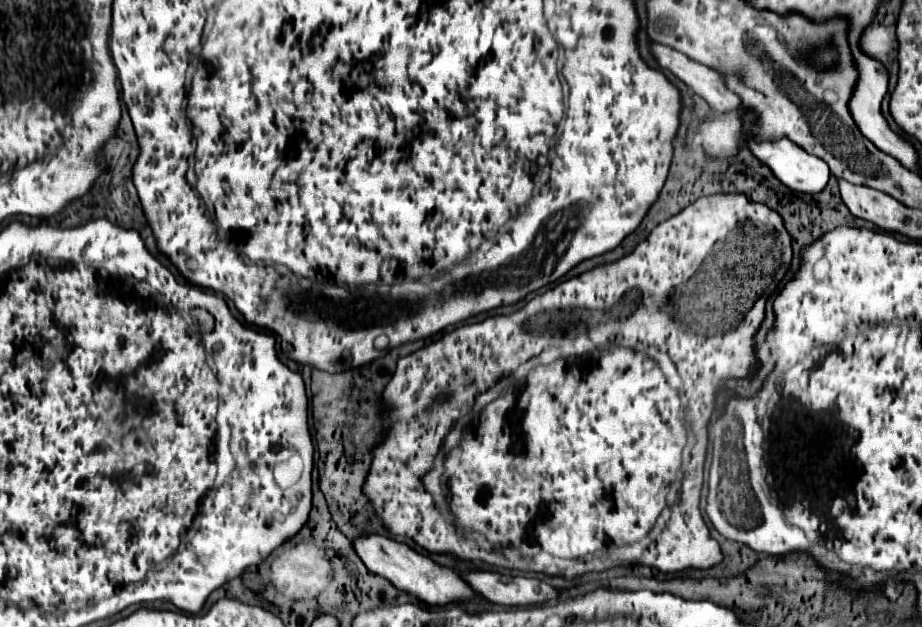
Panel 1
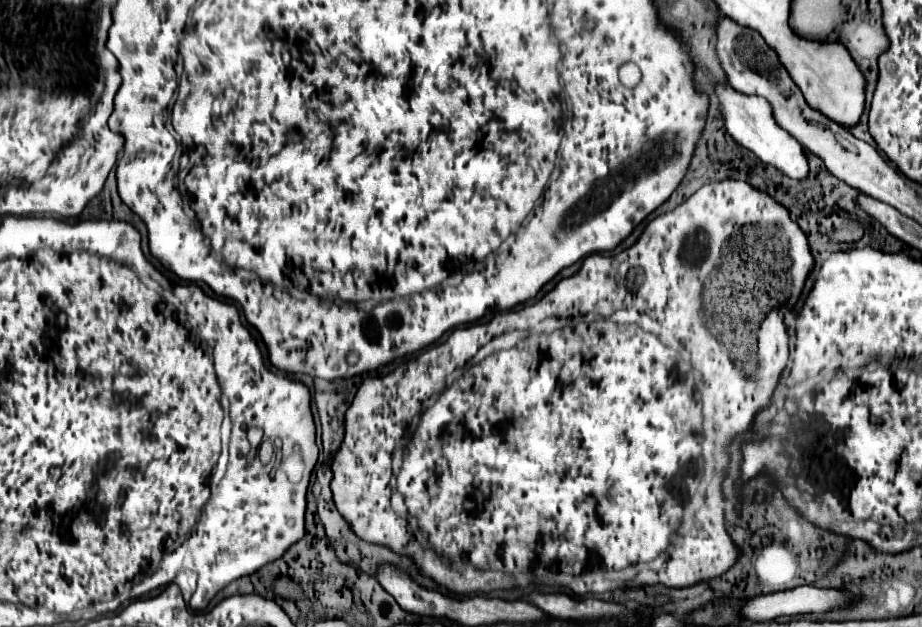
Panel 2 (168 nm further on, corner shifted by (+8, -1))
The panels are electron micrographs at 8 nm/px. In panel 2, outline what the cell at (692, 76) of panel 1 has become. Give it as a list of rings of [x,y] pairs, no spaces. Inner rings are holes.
[[[716,85],[716,93],[722,103],[726,129],[734,137],[736,143],[750,149],[760,161],[774,165],[776,169],[780,169],[792,179],[804,179],[808,175],[808,161],[802,151],[802,145],[788,131],[784,131],[778,123],[774,123],[774,113],[770,111],[770,103],[766,103],[766,99],[756,97],[756,95],[744,95],[728,85]]]

